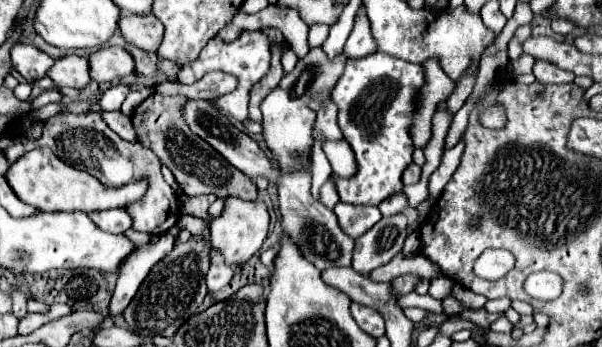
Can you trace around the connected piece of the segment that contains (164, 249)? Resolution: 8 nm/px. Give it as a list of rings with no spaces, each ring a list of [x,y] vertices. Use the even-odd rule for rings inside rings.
[[[171,233],[161,235],[157,245],[143,245],[141,249],[137,249],[135,253],[131,253],[125,263],[119,269],[119,279],[117,279],[117,287],[109,305],[109,317],[115,321],[123,309],[129,305],[129,301],[133,299],[133,295],[137,293],[139,285],[143,283],[143,279],[147,277],[147,273],[151,271],[151,267],[161,261],[161,257],[165,257],[175,245],[175,239]]]

